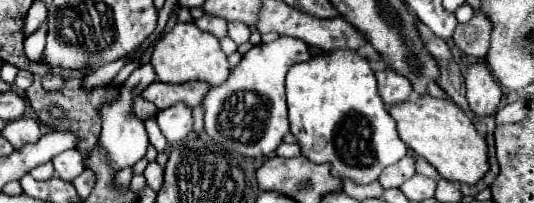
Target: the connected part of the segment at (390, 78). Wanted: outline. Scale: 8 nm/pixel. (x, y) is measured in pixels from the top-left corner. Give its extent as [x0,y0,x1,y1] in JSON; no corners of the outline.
[377,68,411,106]

